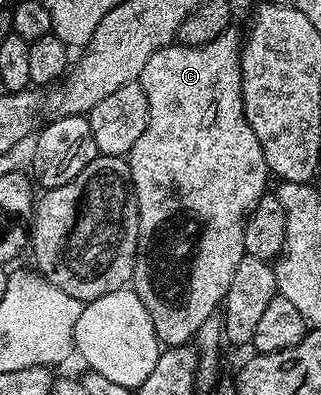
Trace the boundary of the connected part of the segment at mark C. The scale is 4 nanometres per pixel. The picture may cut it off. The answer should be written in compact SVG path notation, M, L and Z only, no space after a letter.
M230 30L219 34L215 42L207 42L207 46L187 46L176 42L169 44L165 48L160 48L151 58L147 58L147 66L143 66L141 79L139 81L141 89L147 94L147 106L149 107L149 121L147 130L139 134L135 146L131 146L128 154L129 169L133 179L133 189L137 199L137 209L139 210L139 238L137 239L136 264L133 267L133 278L131 286L137 293L137 297L147 306L147 314L151 314L151 322L155 326L155 334L162 345L170 348L179 348L188 345L196 337L199 326L203 322L214 317L216 310L222 305L227 290L230 289L232 278L235 276L235 269L239 266L241 257L246 255L245 247L245 221L252 209L257 207L257 203L262 196L266 195L265 188L271 181L271 173L267 162L263 158L263 146L259 146L259 138L255 138L255 130L245 117L243 110L243 94L241 93L241 49L243 47L243 36Z

